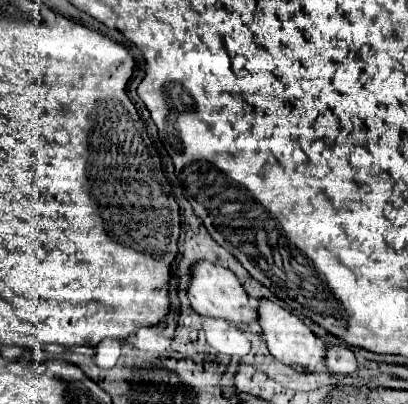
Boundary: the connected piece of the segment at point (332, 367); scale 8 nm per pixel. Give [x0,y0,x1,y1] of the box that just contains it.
[325,344,357,374]

